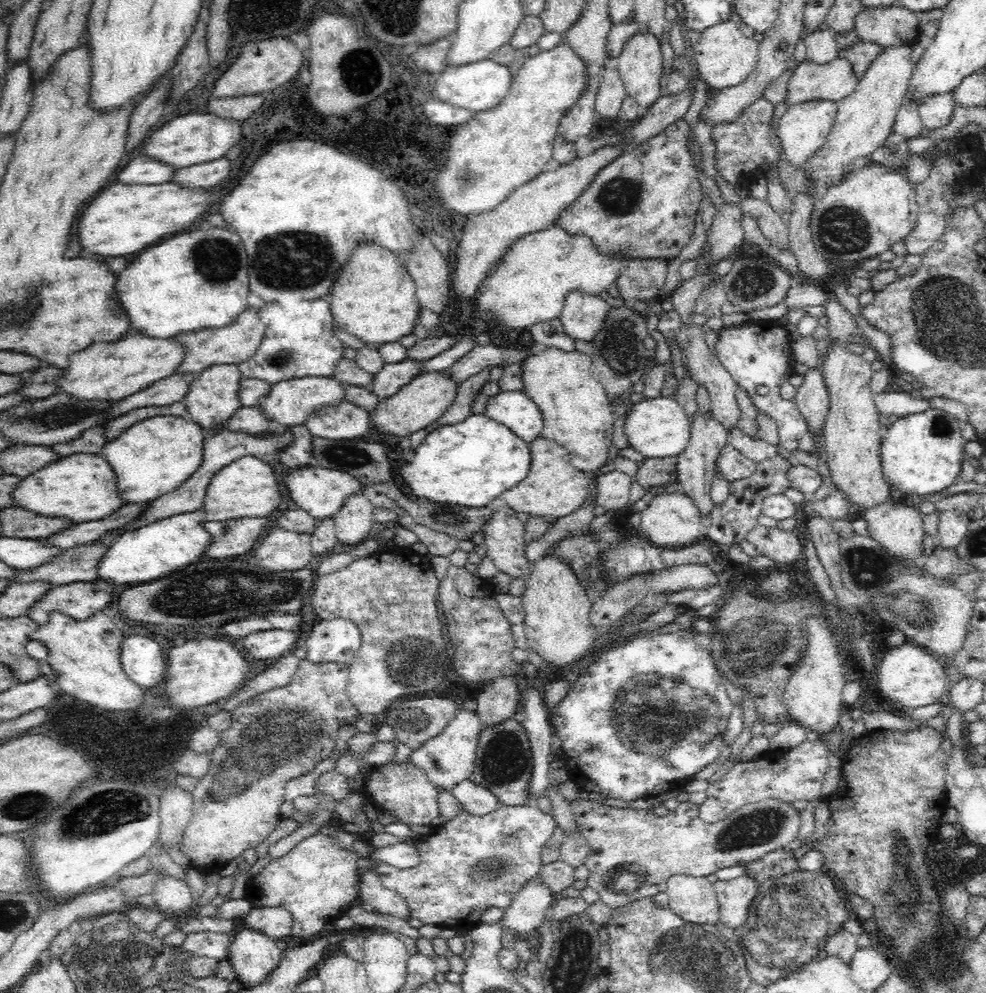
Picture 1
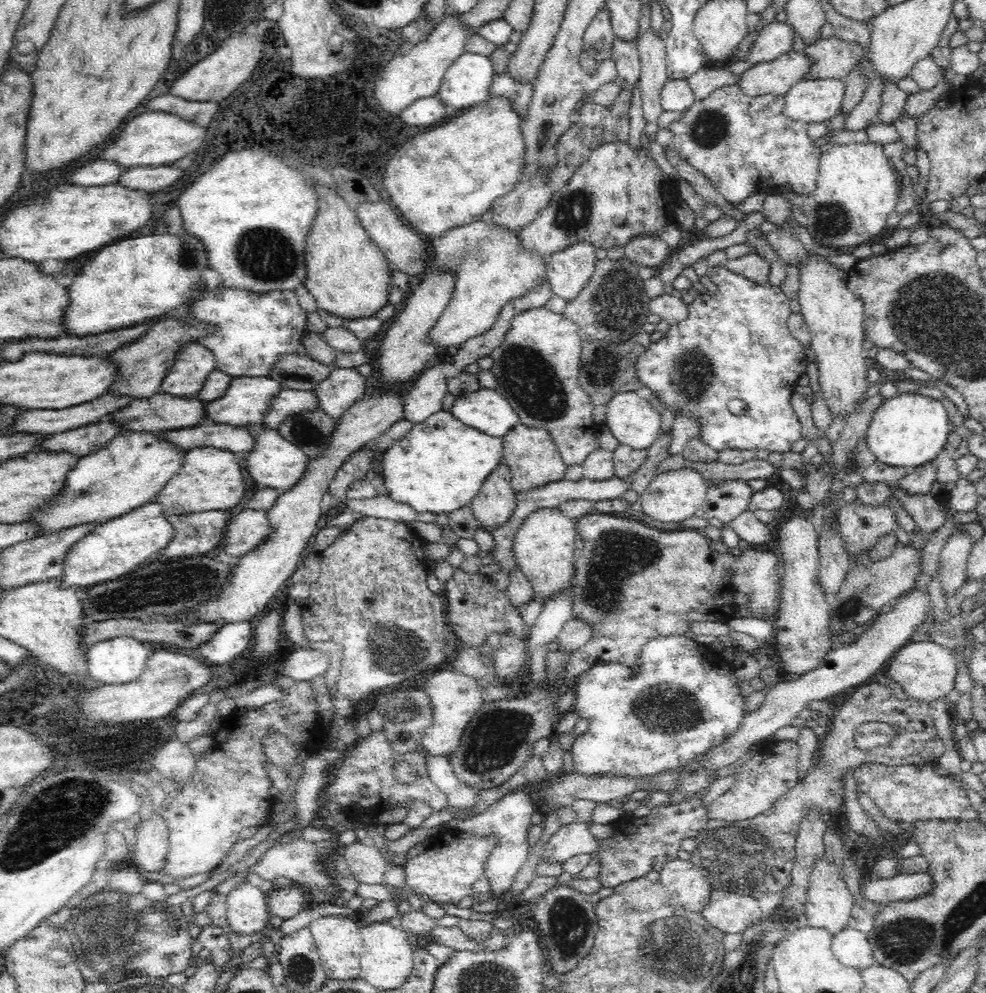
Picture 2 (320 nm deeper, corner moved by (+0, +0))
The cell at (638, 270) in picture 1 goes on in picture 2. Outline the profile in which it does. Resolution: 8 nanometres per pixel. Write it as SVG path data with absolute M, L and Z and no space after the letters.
M636 236L624 246L625 258L634 261L638 267L658 270L672 251L668 244L658 236Z

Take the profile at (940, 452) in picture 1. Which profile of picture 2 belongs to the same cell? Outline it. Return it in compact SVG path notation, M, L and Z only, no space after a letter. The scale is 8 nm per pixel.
M900 393L882 401L866 430L865 442L878 460L907 470L933 461L946 444L951 431L942 401L918 393Z

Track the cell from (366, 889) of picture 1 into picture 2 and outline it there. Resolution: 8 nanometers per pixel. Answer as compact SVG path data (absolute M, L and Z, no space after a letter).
M358 840L354 844L342 847L341 853L359 883L382 885L384 873L390 867L387 866L378 847L368 841Z

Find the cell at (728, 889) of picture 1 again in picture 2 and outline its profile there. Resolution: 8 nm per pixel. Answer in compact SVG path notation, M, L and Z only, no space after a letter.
M722 888L712 889L710 900L700 913L712 926L728 934L741 933L763 916L757 898L736 892L728 892L728 890L722 890Z

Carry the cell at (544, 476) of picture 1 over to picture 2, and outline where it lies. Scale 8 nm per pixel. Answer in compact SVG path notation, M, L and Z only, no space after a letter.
M518 423L503 436L502 444L502 460L510 467L511 485L515 494L528 492L528 490L540 488L543 484L550 484L564 478L567 466L564 464L548 429Z

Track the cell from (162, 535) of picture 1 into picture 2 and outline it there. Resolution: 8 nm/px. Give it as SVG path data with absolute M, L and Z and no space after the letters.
M155 500L135 508L118 518L101 523L74 543L63 560L62 586L85 588L96 586L137 569L148 558L160 552L173 538L174 527L162 514L161 505Z

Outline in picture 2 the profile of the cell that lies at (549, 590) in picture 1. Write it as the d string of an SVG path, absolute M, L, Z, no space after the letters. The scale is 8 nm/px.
M558 507L541 508L531 512L514 535L512 552L518 568L526 575L534 587L533 599L540 599L542 604L564 587L572 588L574 574L572 558L577 535L576 520L564 515Z

